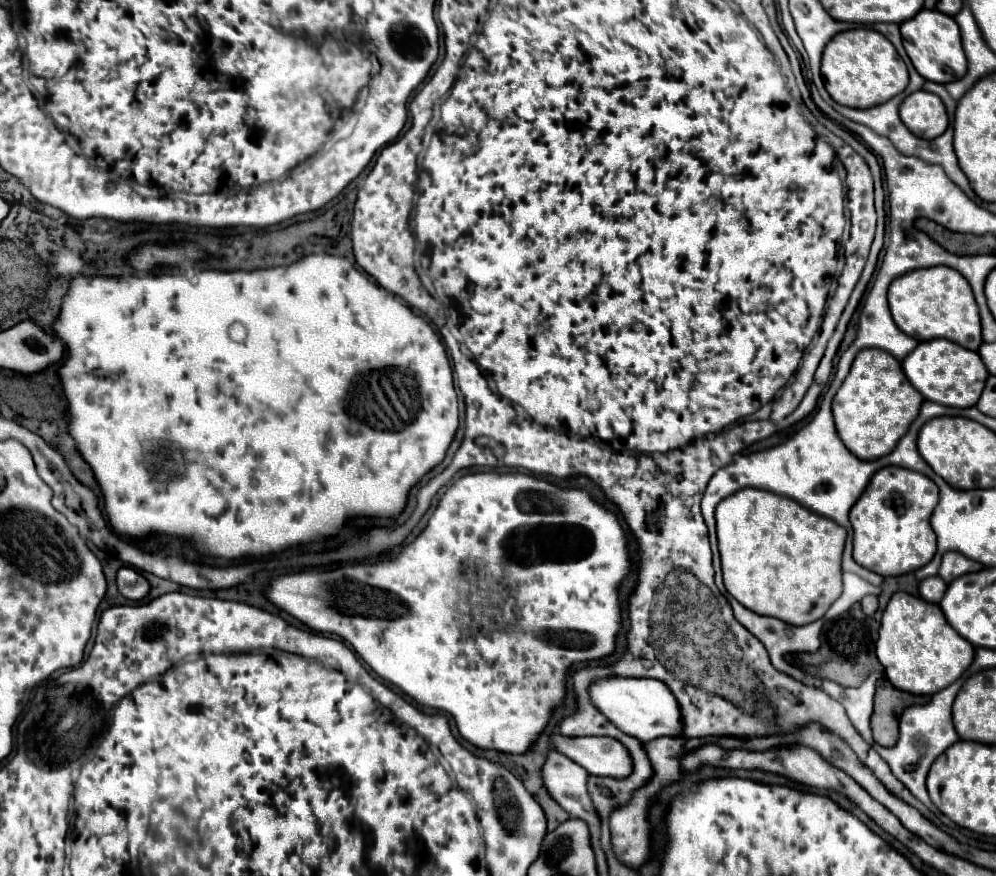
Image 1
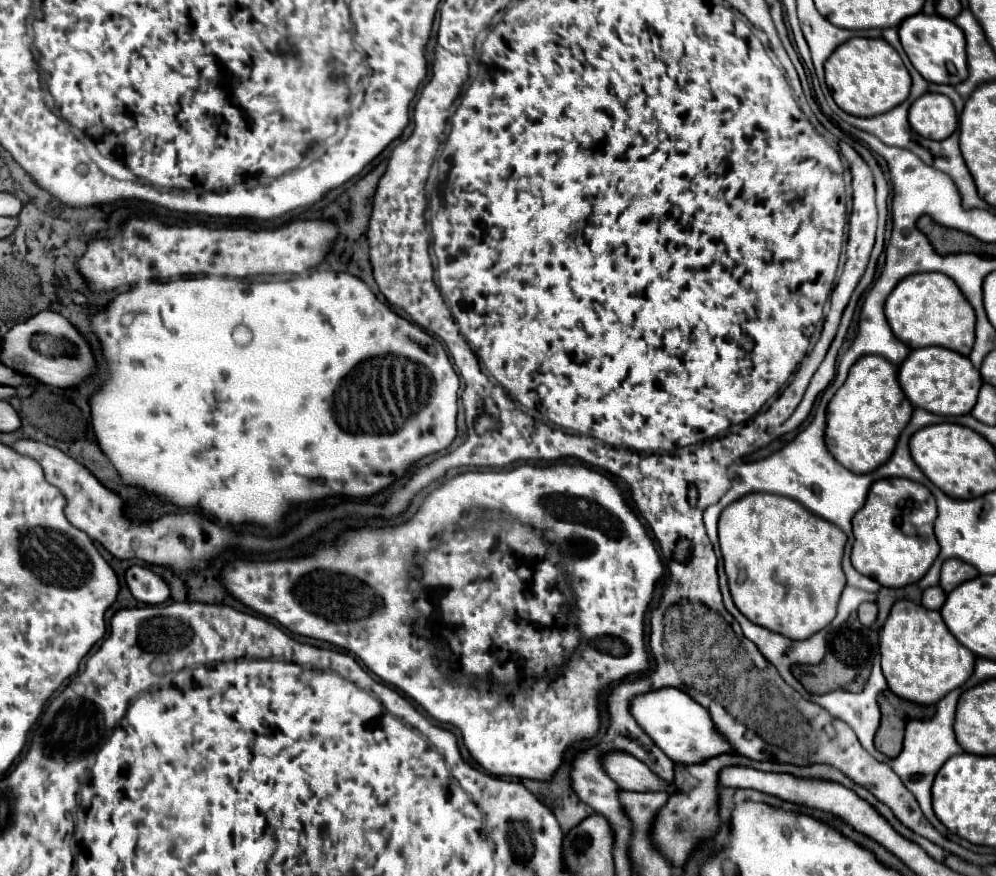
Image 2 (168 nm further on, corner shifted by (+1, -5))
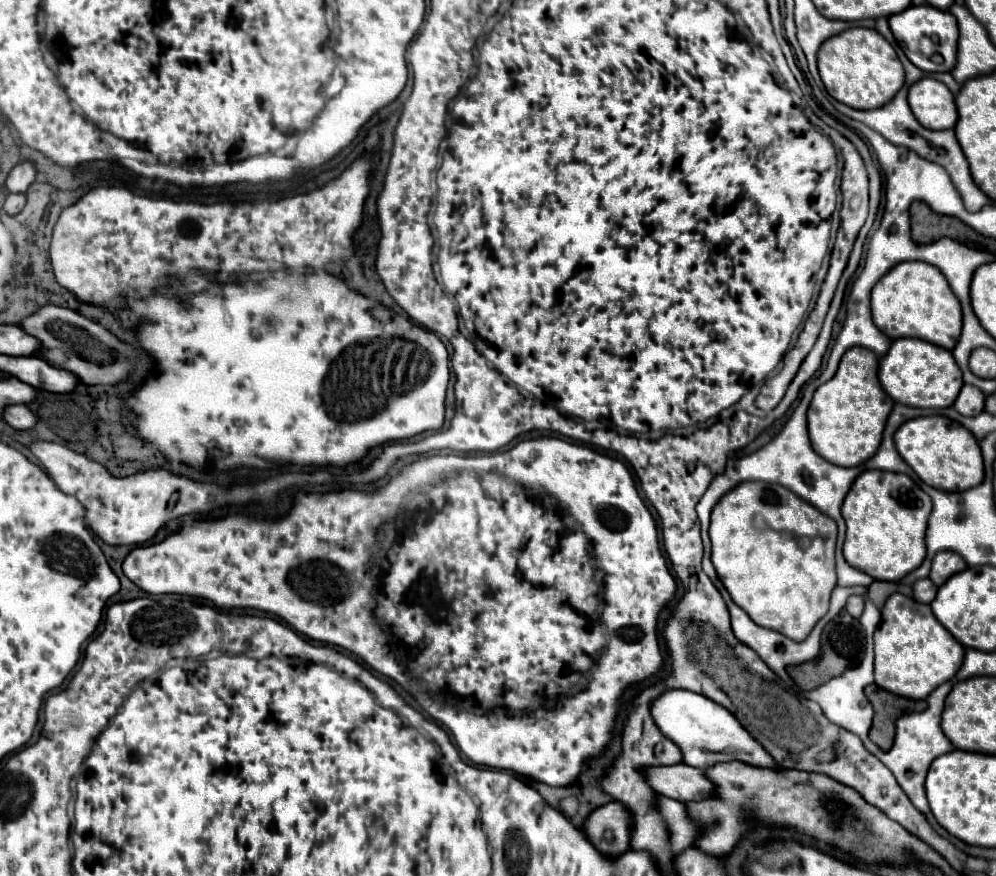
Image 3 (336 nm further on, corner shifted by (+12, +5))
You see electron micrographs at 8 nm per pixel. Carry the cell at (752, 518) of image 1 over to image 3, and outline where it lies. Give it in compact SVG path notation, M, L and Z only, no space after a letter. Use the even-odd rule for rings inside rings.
M739 483L725 493L711 511L709 527L713 553L711 561L715 571L729 591L731 599L757 623L767 629L779 631L793 641L805 639L813 625L827 613L829 595L835 587L835 541L837 525L819 509L801 501L795 493L781 485L771 483Z

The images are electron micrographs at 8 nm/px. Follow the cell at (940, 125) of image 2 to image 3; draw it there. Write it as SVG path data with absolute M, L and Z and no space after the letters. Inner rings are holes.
M923 77L909 87L907 101L915 119L927 129L953 129L957 123L953 95L941 81Z

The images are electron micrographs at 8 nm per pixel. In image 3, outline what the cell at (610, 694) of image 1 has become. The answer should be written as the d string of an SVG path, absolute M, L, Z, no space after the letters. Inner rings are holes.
M669 689L661 693L653 703L651 703L651 715L663 737L673 741L683 755L683 763L691 767L707 767L709 763L719 763L719 761L743 761L743 763L753 763L759 767L779 767L769 755L765 755L765 749L749 733L741 727L741 723L721 705L715 701L693 693L685 689Z

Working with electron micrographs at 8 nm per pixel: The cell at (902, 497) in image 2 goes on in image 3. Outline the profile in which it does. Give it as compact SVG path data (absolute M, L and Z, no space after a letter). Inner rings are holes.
M863 471L841 507L847 523L843 555L849 565L879 581L897 581L917 569L925 557L925 529L931 513L929 495L909 475Z

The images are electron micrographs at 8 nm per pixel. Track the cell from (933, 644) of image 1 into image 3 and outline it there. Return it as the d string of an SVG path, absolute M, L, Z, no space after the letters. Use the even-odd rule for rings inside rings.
M893 593L881 609L881 623L875 631L875 683L885 691L907 699L925 699L937 685L949 681L963 661L963 645L933 617L931 607L901 593Z

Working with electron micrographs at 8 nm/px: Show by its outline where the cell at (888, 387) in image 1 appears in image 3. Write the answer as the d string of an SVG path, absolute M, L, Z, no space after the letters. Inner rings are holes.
M851 347L839 363L833 379L823 383L811 401L807 421L809 437L813 433L813 449L833 465L855 467L875 455L887 417L893 409L893 399L879 383L879 357L865 347Z

